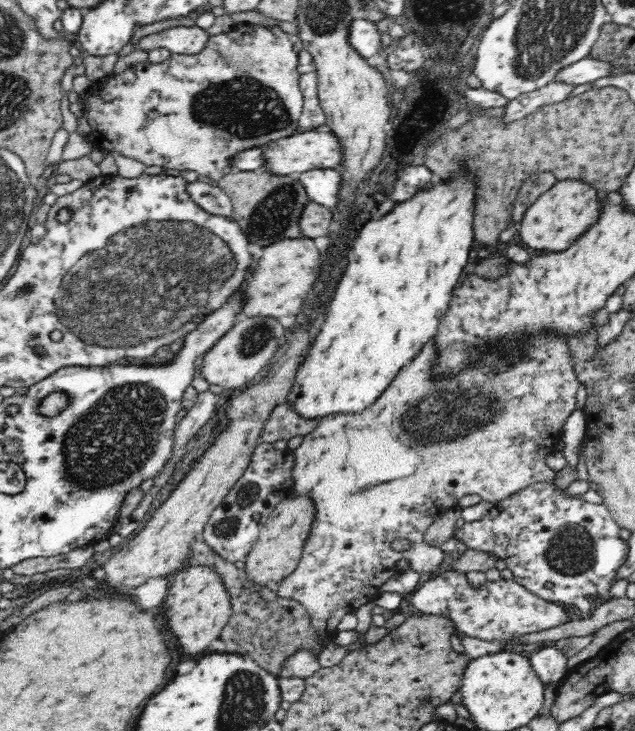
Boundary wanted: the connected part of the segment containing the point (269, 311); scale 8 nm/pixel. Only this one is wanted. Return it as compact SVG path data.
M306 237L294 238L294 240L286 238L286 240L280 240L280 242L264 247L263 255L258 260L256 268L252 270L241 286L242 295L244 295L244 298L242 298L242 312L240 312L241 317L262 315L278 320L281 316L300 314L300 310L302 310L312 286L316 284L318 274L322 272L320 270L320 256L321 252L316 248L314 239Z

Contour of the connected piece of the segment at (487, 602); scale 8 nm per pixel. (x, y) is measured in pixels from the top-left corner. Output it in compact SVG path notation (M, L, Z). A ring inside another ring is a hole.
M445 571L416 588L410 598L414 608L426 614L448 616L454 630L486 641L506 644L520 635L538 632L567 623L570 620L564 605L552 603L532 594L513 579L486 581L480 588L472 588L465 572Z

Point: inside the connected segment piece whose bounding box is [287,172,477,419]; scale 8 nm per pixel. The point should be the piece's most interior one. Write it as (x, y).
(390, 301)

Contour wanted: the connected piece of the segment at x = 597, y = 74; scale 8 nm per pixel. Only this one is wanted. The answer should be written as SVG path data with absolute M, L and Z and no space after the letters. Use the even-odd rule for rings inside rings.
M588 56L566 68L562 68L560 73L554 76L554 80L574 86L586 84L587 82L594 82L598 78L609 77L612 74L610 66L612 63Z

